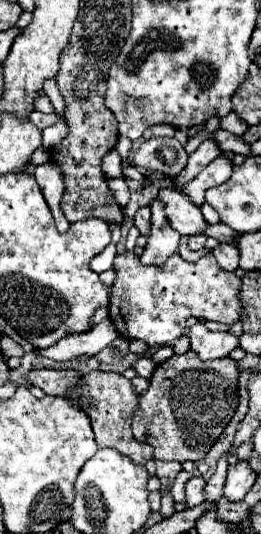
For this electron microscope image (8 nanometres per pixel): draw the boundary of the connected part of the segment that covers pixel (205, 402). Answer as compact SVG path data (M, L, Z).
M193 351L173 355L155 369L149 389L139 397L137 411L131 419L135 439L149 443L153 447L153 459L159 461L183 463L203 459L239 405L237 375L239 365L229 357L201 361Z

